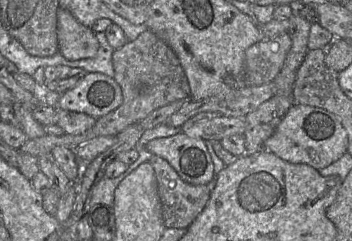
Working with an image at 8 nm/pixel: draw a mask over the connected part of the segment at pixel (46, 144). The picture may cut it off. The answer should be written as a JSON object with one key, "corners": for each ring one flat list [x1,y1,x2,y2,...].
{"corners":[[147,29,134,41,114,50,112,55,114,79,121,87,122,104,105,116,96,119,94,126,80,135,46,134,28,139,18,150,35,157,51,152,57,146,75,150,78,146,100,136,117,136,131,125,139,123,154,110,179,100,190,99,190,86,186,74,174,51,155,33]]}

